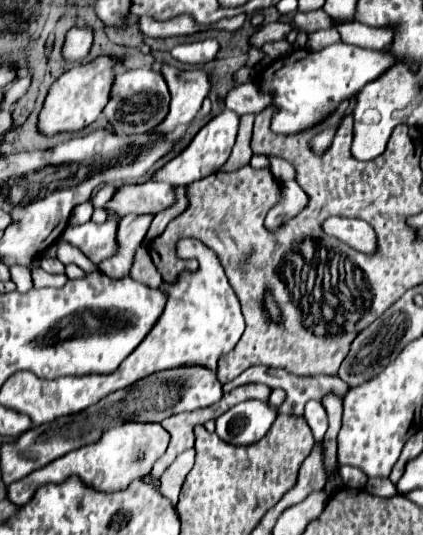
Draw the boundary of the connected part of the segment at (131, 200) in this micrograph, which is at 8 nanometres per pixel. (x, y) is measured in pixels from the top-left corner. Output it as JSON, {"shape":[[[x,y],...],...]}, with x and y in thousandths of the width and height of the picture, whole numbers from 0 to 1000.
{"shape":[[[376,338],[348,342],[300,342],[286,346],[272,368],[253,379],[253,391],[277,402],[371,402],[376,394],[414,379],[414,350]]]}

